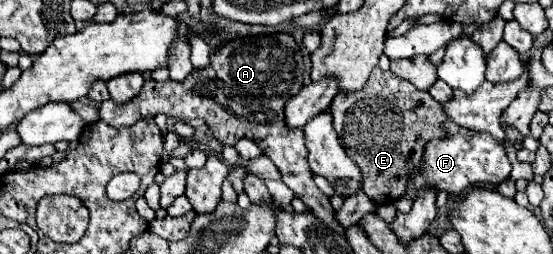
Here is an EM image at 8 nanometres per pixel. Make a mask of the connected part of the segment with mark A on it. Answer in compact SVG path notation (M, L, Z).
M290 34L252 36L228 42L224 48L212 54L212 64L204 70L192 70L182 82L148 80L140 94L124 106L106 100L98 106L100 120L108 126L132 126L146 116L166 114L176 120L202 118L212 134L222 144L236 144L240 138L254 140L262 152L274 162L282 174L282 182L308 206L308 210L320 218L326 226L344 234L344 228L334 218L334 208L328 196L314 184L312 170L308 168L308 150L302 130L290 130L284 124L284 104L290 96L300 92L310 82L310 62L304 60L302 50Z

